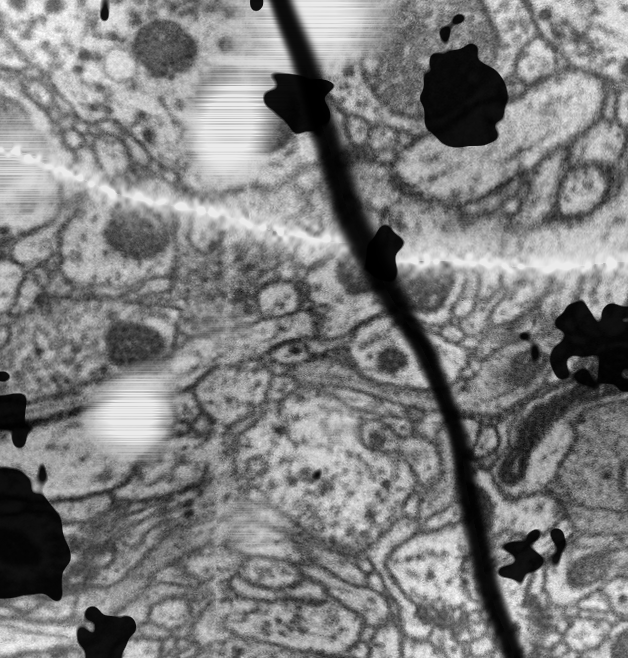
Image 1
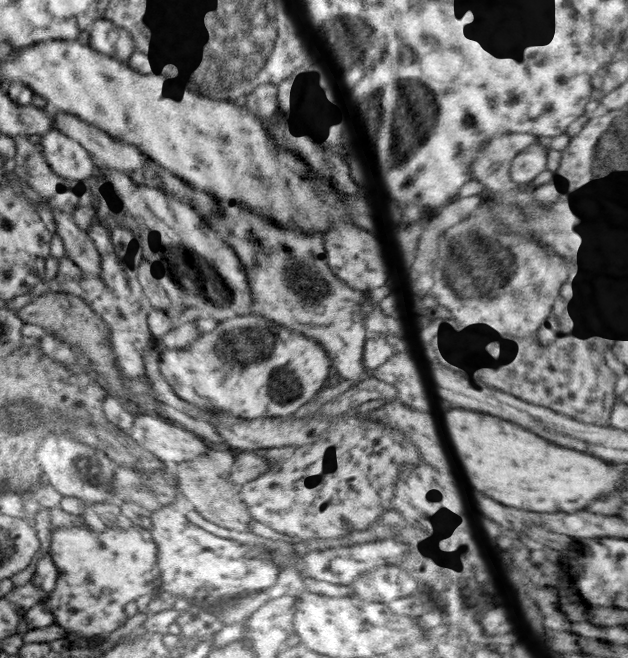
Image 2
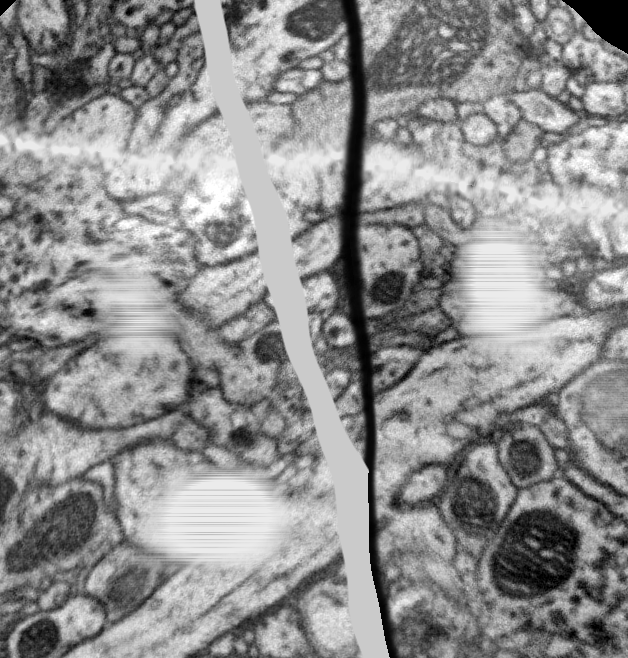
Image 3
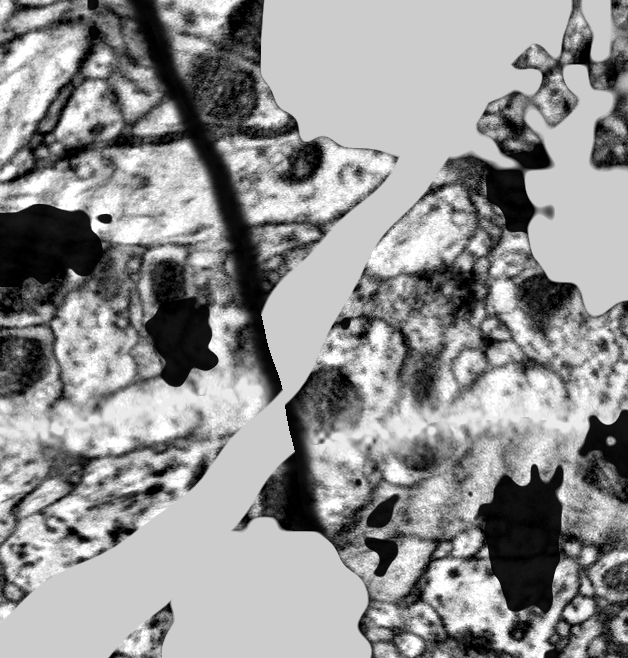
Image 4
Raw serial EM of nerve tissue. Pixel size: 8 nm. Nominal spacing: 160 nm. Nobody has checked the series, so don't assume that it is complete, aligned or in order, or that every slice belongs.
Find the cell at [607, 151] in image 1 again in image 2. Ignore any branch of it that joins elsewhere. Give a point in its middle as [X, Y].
[105, 152]

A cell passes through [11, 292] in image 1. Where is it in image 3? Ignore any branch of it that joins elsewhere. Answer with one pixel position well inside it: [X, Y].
[36, 643]

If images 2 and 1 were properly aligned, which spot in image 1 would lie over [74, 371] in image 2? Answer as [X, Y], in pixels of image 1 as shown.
[525, 402]

